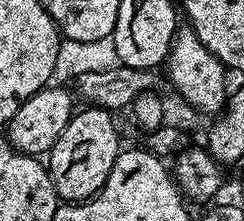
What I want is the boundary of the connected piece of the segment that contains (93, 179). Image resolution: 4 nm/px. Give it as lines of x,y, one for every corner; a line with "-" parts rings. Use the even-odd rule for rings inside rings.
83,107
80,113
78,110
72,116
65,131
61,131
45,161
60,202
88,201
97,191
101,191
105,179
109,179
109,171
113,171
113,163
121,152
119,129
111,117
114,117
112,110

